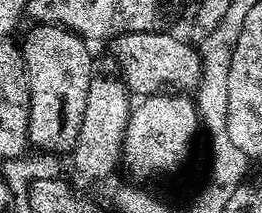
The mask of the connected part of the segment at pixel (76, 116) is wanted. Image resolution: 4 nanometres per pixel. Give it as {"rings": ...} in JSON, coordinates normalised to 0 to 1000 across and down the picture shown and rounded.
{"rings":[[[130,113],[118,127],[99,202],[76,216],[111,362],[111,624],[137,638],[156,610],[176,610],[172,700],[252,714],[286,671],[324,526],[351,362],[344,235],[328,221],[340,211],[302,164],[275,155],[271,141],[248,141],[237,122]]]}

